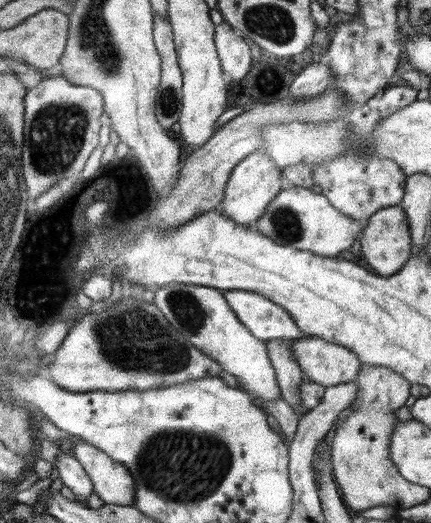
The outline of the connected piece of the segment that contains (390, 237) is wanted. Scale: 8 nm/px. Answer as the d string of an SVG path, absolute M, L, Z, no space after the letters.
M398 204L387 208L381 207L364 224L362 239L360 239L362 253L364 254L364 259L368 261L368 265L378 273L378 276L388 277L395 274L402 269L402 266L410 258L412 237L409 227L406 213L402 211L402 207Z

